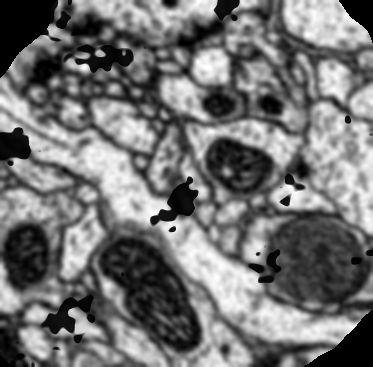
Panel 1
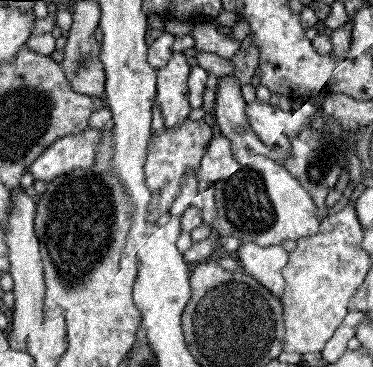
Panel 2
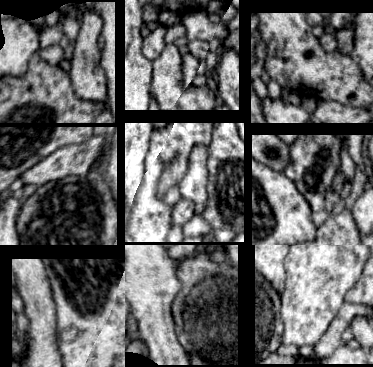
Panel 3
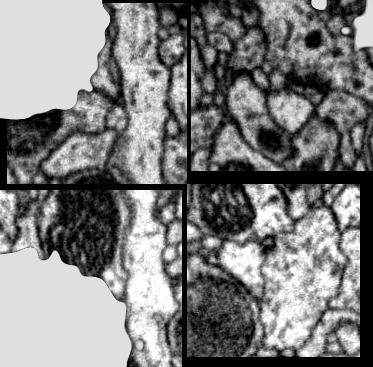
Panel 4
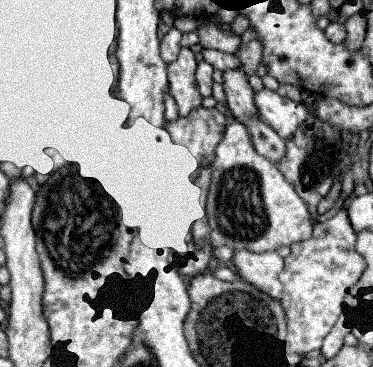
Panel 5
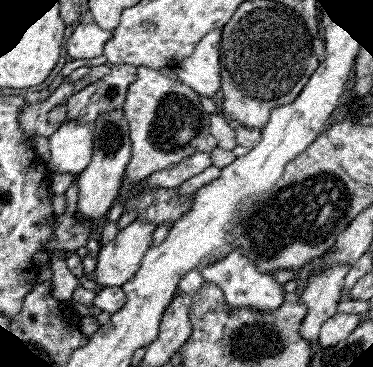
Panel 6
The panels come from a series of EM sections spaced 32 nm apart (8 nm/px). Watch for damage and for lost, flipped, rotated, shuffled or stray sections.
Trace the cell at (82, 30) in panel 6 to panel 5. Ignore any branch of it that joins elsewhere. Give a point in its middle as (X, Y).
(365, 212)

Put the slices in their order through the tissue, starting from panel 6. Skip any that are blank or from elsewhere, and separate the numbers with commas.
6, 1, 4, 3, 2, 5

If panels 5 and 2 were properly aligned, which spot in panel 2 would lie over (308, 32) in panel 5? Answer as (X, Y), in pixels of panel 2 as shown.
(298, 42)

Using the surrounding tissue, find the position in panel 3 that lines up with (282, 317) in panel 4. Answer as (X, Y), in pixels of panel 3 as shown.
(301, 313)

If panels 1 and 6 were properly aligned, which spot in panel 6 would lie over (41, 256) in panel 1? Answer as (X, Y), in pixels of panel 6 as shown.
(256, 328)

